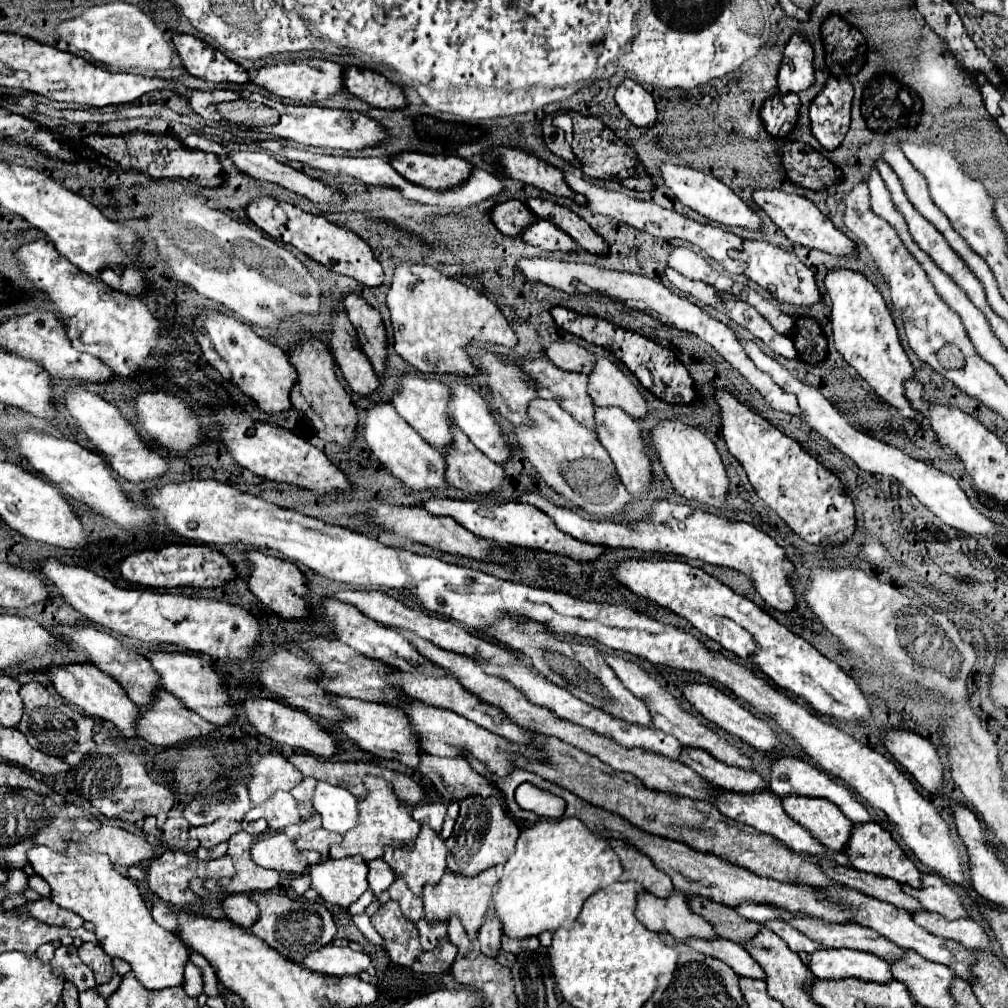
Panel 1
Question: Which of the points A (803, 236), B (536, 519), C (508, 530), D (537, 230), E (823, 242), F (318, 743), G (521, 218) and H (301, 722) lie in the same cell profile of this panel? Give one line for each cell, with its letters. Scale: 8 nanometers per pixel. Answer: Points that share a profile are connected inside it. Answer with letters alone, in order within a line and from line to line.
A E
B C
D
F H
G

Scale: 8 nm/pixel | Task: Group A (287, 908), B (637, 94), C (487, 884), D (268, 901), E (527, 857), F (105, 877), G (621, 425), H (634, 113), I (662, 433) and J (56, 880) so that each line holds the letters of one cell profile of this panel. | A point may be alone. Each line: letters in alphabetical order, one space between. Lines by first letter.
A D
B H
C
E
F J
G
I

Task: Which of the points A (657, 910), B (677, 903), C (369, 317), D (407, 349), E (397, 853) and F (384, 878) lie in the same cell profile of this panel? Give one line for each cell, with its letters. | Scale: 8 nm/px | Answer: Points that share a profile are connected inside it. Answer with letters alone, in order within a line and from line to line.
A B
C
D
E
F

